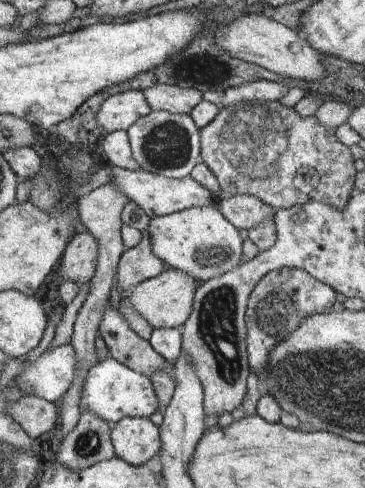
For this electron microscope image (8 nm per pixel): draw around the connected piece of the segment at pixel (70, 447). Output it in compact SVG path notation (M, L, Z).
M83 412L74 430L64 436L56 462L78 472L113 459L117 454L111 441L111 427L95 412Z

